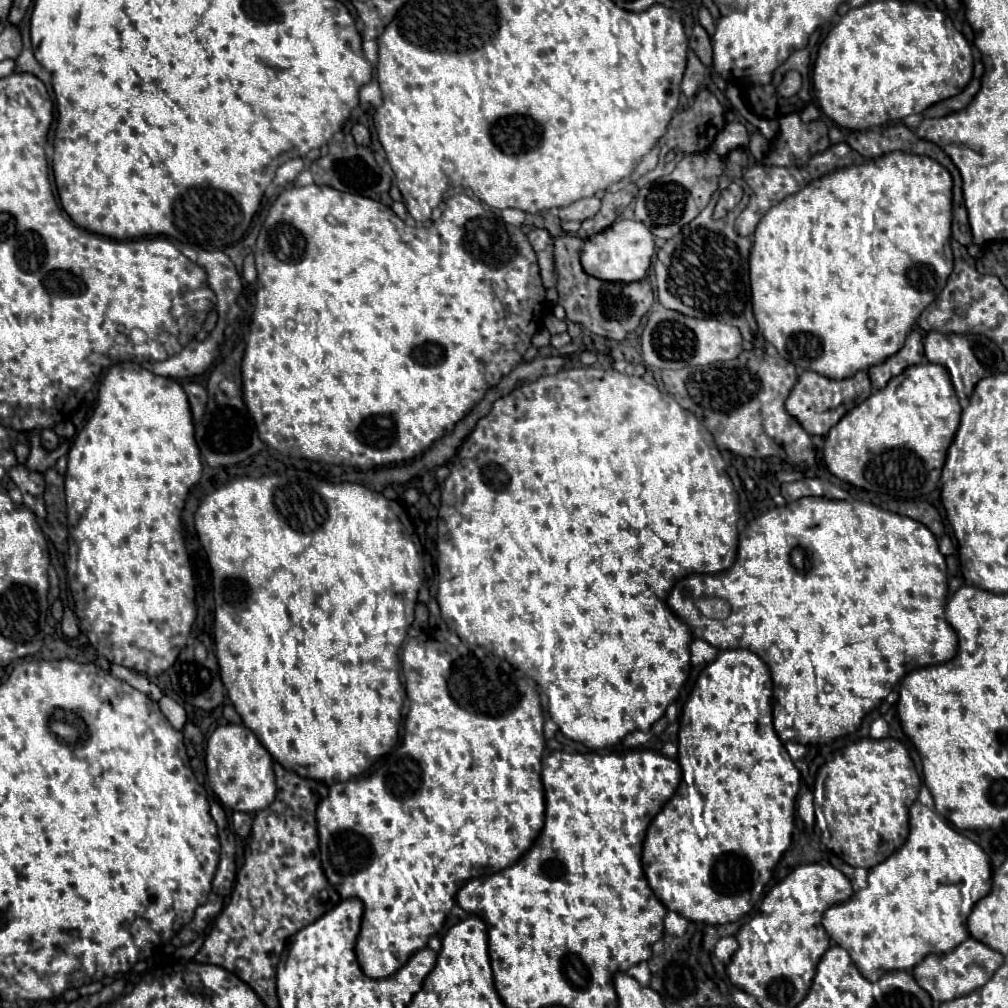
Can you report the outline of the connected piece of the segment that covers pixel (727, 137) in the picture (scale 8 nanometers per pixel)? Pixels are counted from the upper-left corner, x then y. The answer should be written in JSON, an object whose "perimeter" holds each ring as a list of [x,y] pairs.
{"perimeter":[[[729,122],[725,124],[725,128],[717,134],[715,138],[715,152],[725,156],[735,148],[747,148],[749,146],[749,130],[745,128],[745,124]]]}

